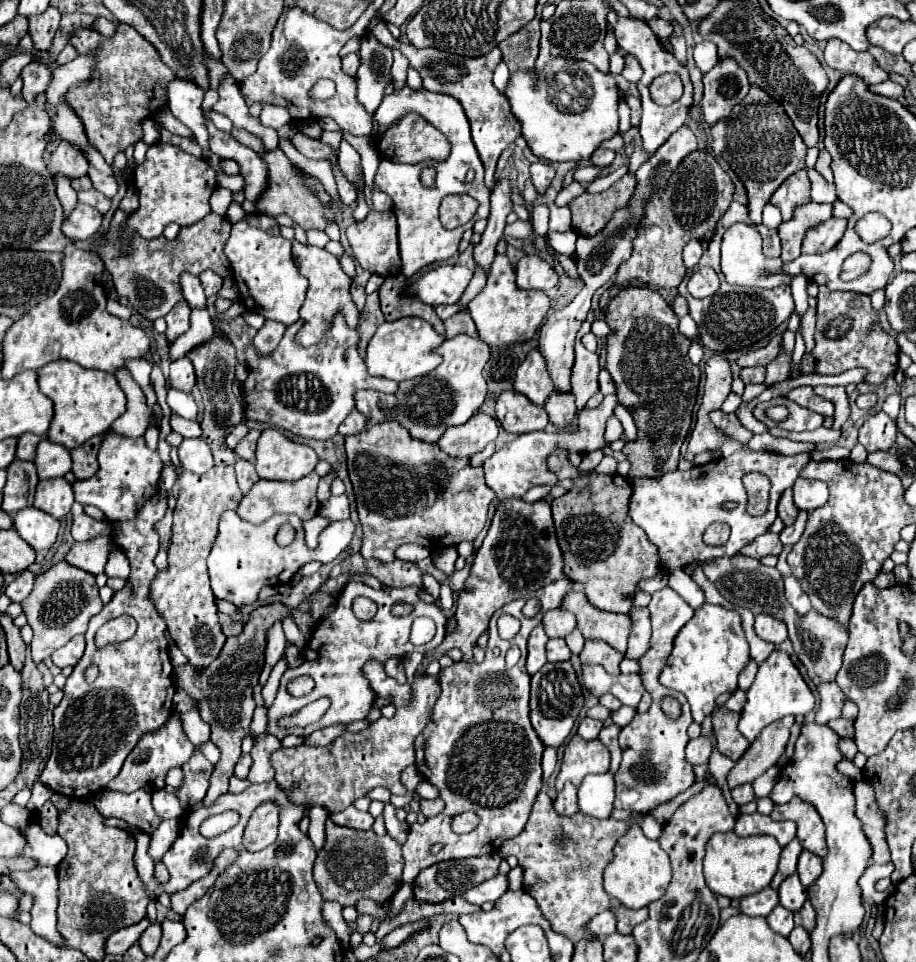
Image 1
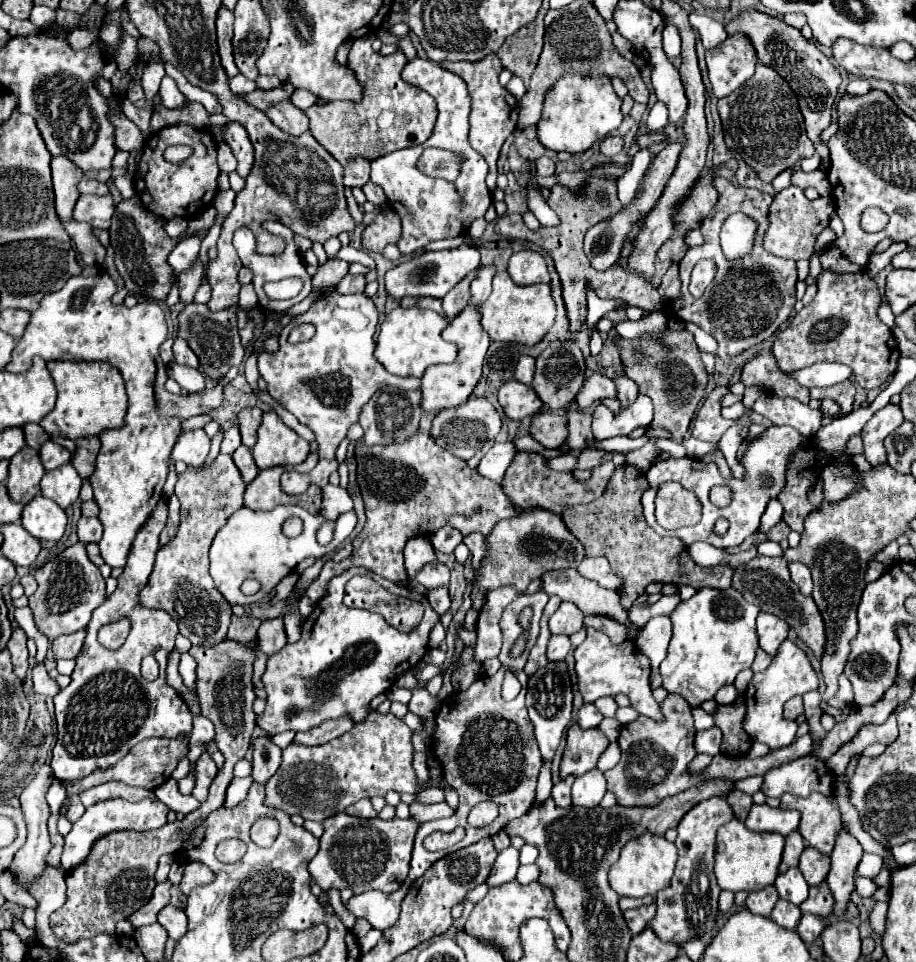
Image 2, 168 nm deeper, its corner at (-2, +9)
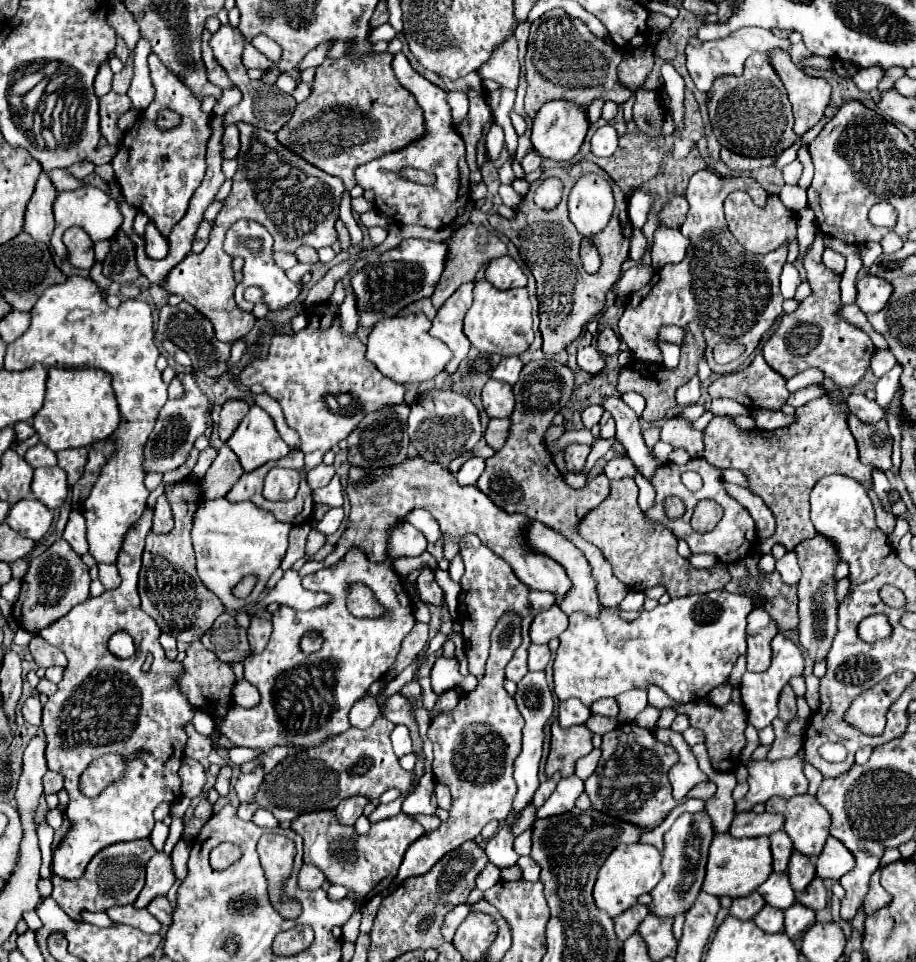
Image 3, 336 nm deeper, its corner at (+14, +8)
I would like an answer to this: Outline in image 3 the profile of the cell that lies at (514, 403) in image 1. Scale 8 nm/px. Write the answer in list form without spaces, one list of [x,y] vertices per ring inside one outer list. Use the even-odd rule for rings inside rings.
[[[490,379],[482,389],[482,405],[488,417],[510,417],[514,409],[512,387],[504,381]]]

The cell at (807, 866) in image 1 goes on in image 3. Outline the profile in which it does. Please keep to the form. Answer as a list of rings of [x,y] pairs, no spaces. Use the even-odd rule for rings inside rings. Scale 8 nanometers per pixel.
[[[794,851],[788,863],[788,877],[794,891],[804,891],[806,885],[814,879],[814,859],[804,857],[802,853]]]

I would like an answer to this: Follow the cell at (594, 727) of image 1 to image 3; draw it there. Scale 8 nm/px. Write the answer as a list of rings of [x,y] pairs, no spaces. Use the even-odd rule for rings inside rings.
[[[566,699],[558,707],[558,723],[560,727],[574,727],[574,725],[584,725],[590,717],[590,709],[582,705],[576,699]]]

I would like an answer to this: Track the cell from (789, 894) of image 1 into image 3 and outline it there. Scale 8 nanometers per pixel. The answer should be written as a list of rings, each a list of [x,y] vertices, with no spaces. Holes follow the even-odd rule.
[[[770,873],[770,877],[758,887],[758,891],[768,905],[778,909],[788,909],[796,901],[786,873]]]

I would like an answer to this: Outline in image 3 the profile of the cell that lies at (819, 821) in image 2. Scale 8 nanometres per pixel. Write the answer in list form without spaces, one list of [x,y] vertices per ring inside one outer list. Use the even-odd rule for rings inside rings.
[[[796,795],[790,799],[772,797],[766,801],[766,811],[786,817],[784,831],[790,835],[794,849],[806,857],[818,857],[828,835],[830,815],[814,795]]]

